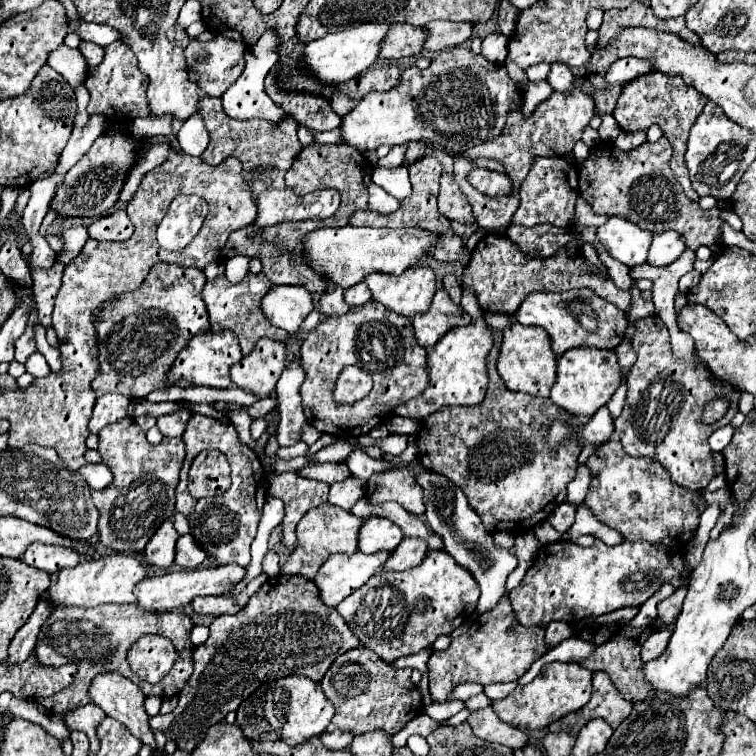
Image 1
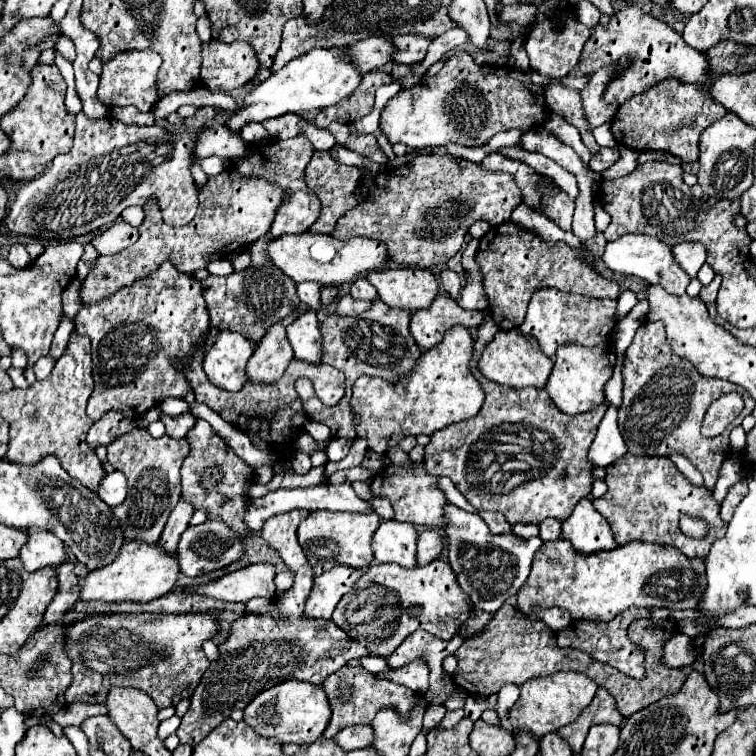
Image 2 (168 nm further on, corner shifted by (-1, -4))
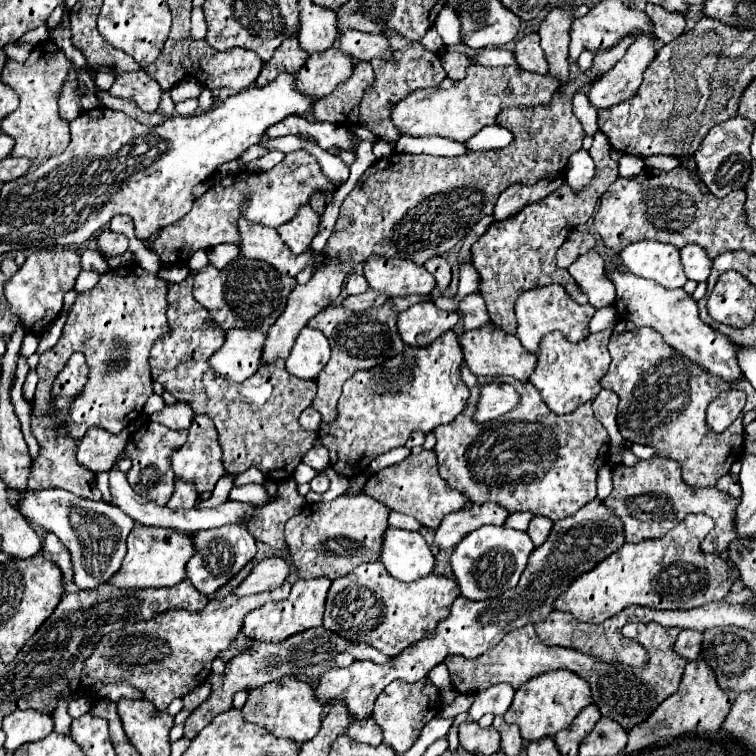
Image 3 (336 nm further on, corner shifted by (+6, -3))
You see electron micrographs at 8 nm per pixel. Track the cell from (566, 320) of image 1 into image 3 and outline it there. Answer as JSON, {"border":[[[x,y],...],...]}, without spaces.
{"border":[[[548,284],[542,288],[526,290],[516,300],[516,318],[518,318],[518,338],[528,352],[538,352],[538,344],[548,332],[562,332],[570,342],[580,342],[588,336],[588,322],[594,316],[594,308],[590,304],[576,304],[560,284]]]}

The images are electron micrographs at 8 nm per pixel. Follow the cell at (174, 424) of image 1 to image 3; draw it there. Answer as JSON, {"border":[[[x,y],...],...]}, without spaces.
{"border":[[[176,402],[176,404],[166,404],[160,412],[154,412],[150,416],[154,422],[160,422],[172,430],[182,430],[182,428],[190,428],[194,412],[190,408],[190,404],[186,402]]]}

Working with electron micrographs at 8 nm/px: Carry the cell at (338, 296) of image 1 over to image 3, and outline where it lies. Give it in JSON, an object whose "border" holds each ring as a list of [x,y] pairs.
{"border":[[[370,288],[370,290],[366,290],[364,294],[348,296],[348,298],[342,302],[342,306],[348,308],[348,310],[364,312],[364,310],[368,310],[368,308],[372,308],[372,306],[380,306],[380,304],[384,304],[384,302],[386,302],[386,296],[384,296],[384,294],[378,294],[378,292],[374,292],[374,290]]]}

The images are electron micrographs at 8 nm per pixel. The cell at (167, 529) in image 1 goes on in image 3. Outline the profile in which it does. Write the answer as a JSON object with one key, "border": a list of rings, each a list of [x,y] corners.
{"border":[[[176,480],[176,490],[168,502],[168,508],[192,508],[198,500],[198,492],[192,482],[186,480]]]}

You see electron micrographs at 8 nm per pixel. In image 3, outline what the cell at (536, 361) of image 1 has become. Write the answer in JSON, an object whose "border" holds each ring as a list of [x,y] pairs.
{"border":[[[492,322],[484,324],[482,328],[462,332],[458,342],[460,342],[462,352],[464,352],[464,364],[476,376],[492,378],[492,376],[508,374],[508,376],[514,376],[520,382],[526,382],[528,376],[532,374],[532,370],[536,368],[536,354],[530,354],[528,350],[524,350],[524,346],[520,344],[518,336],[506,334],[504,330],[500,330]]]}

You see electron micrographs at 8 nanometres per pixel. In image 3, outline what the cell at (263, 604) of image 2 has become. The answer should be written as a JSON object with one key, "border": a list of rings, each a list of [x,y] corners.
{"border":[[[312,578],[312,580],[296,580],[292,586],[292,592],[286,600],[282,602],[268,602],[262,608],[250,612],[244,620],[242,632],[250,640],[260,640],[260,642],[282,642],[298,632],[322,626],[322,614],[324,614],[324,602],[326,602],[326,592],[330,588],[330,580],[326,578]]]}

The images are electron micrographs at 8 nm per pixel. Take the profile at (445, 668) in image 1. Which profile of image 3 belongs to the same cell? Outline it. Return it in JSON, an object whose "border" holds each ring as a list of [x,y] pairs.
{"border":[[[630,622],[624,625],[622,634],[646,648],[646,652],[650,654],[650,664],[646,664],[646,668],[628,668],[624,664],[608,664],[608,662],[596,660],[596,656],[588,656],[572,648],[546,646],[538,640],[532,624],[520,630],[512,630],[508,636],[504,636],[504,640],[496,644],[496,648],[488,650],[484,656],[478,656],[474,660],[468,660],[464,656],[448,656],[446,666],[450,670],[454,690],[460,694],[476,694],[500,682],[510,684],[514,690],[518,690],[522,684],[526,684],[534,676],[540,676],[550,670],[566,668],[590,684],[592,700],[600,708],[602,716],[608,716],[616,720],[624,730],[630,730],[636,724],[642,724],[658,708],[658,704],[662,704],[668,696],[672,696],[678,690],[686,660],[682,656],[676,656],[676,650],[674,650],[674,642],[676,642],[676,636],[680,634],[680,628],[662,628],[660,624],[654,624],[654,622],[652,624]]]}

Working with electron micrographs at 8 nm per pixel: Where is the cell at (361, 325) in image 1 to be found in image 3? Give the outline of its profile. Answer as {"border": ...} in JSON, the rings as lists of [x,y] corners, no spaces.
{"border":[[[412,294],[412,296],[402,296],[402,298],[390,298],[386,304],[378,308],[368,308],[364,312],[344,310],[342,306],[328,306],[308,322],[308,326],[320,330],[332,346],[332,358],[316,378],[318,394],[312,402],[312,406],[322,414],[324,422],[328,420],[332,422],[336,418],[336,402],[340,398],[340,388],[352,376],[352,372],[374,368],[404,350],[404,342],[400,340],[400,334],[396,328],[396,318],[404,308],[416,302],[424,302],[424,300],[432,300],[432,296]]]}

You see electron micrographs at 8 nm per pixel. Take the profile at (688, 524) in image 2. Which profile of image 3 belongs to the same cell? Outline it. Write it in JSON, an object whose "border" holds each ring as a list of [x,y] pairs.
{"border":[[[688,514],[676,528],[672,528],[666,536],[662,536],[658,540],[642,540],[638,544],[626,542],[620,550],[616,550],[606,560],[602,560],[594,570],[576,578],[570,584],[568,592],[562,594],[554,602],[554,610],[570,612],[580,622],[600,624],[628,606],[646,606],[646,608],[656,608],[656,610],[690,610],[690,608],[696,608],[696,606],[702,606],[702,604],[708,604],[714,600],[722,600],[730,592],[730,588],[736,580],[726,578],[728,562],[724,556],[704,554],[700,550],[700,542],[706,538],[706,534],[712,528],[714,528],[712,518],[708,518],[704,514]]]}

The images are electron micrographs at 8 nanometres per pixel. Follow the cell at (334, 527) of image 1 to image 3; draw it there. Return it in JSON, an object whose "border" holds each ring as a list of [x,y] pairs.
{"border":[[[368,494],[340,496],[332,502],[304,504],[302,512],[286,524],[286,544],[300,578],[338,578],[350,574],[364,562],[380,558],[382,536],[388,528],[390,508]]]}

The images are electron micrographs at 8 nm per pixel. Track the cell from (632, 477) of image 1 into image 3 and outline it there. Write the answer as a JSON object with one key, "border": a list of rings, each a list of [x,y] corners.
{"border":[[[666,458],[642,460],[634,468],[622,464],[612,470],[612,478],[614,478],[614,490],[604,500],[604,504],[612,508],[616,516],[624,522],[626,542],[662,538],[668,530],[672,530],[678,522],[682,522],[686,514],[706,514],[714,518],[716,526],[702,542],[702,550],[706,554],[722,554],[724,548],[728,548],[728,544],[736,538],[736,532],[732,532],[732,520],[736,514],[736,504],[740,504],[740,500],[716,488],[692,488],[684,484],[680,476],[680,464],[674,464],[672,460]]]}

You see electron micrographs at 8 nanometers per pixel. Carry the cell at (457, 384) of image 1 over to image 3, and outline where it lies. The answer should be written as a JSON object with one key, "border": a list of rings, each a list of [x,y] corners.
{"border":[[[448,330],[426,348],[406,346],[400,356],[390,358],[388,362],[384,362],[384,366],[356,372],[344,384],[342,396],[338,400],[336,420],[330,424],[322,422],[318,430],[320,442],[330,452],[330,466],[342,476],[352,478],[358,472],[366,470],[376,456],[388,452],[390,448],[404,446],[414,430],[432,432],[440,424],[450,424],[464,410],[466,400],[470,396],[466,384],[460,378],[460,366],[462,366],[462,348],[458,344],[458,336],[452,330]]]}

